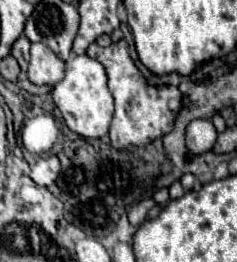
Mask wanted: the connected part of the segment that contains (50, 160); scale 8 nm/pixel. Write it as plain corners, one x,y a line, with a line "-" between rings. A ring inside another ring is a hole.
50,154
38,158
38,162
32,166
30,178
40,186
50,186
58,178
58,172
60,172
60,160
54,154

